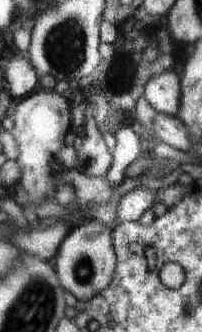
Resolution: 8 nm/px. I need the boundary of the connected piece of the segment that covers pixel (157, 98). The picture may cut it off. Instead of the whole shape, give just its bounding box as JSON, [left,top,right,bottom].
[146,72,184,116]

